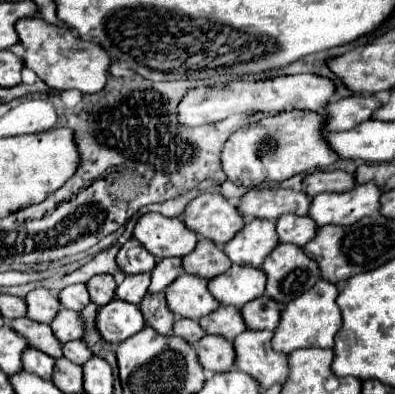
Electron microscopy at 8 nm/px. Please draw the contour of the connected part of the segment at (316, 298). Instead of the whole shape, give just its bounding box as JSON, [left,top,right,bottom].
[272,280,342,354]

